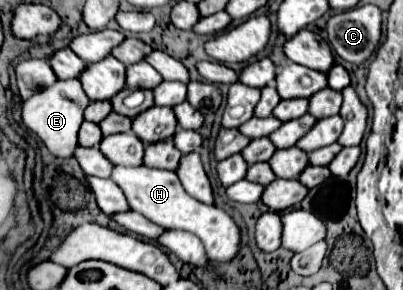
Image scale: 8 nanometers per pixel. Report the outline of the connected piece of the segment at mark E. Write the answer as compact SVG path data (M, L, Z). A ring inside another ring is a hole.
M77 78L73 80L57 80L55 86L41 90L39 94L31 96L23 102L23 122L29 130L33 130L43 144L49 148L53 156L67 158L73 156L77 148L77 132L83 122L83 112L89 106L89 98L81 88L81 82Z

